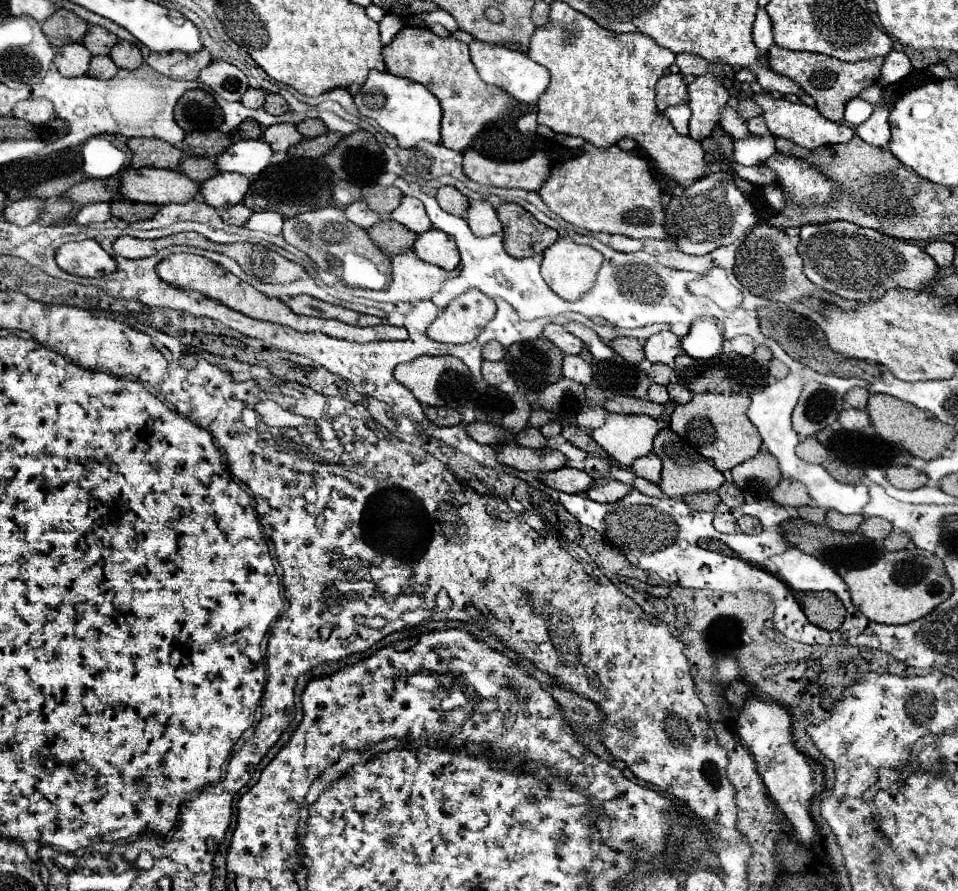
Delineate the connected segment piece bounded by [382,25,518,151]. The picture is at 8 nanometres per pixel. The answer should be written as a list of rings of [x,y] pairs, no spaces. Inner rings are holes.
[[[404,27],[394,41],[382,49],[382,55],[390,73],[426,85],[428,91],[438,97],[442,105],[442,145],[448,149],[464,151],[486,123],[500,119],[518,103],[512,95],[502,93],[478,77],[466,43],[454,37],[440,39],[426,27]]]

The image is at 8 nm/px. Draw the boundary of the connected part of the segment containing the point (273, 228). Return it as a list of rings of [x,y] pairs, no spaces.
[[[258,211],[250,217],[246,227],[252,229],[252,231],[264,231],[268,235],[280,235],[282,233],[282,223],[284,223],[284,217],[280,213],[276,213],[276,211]]]

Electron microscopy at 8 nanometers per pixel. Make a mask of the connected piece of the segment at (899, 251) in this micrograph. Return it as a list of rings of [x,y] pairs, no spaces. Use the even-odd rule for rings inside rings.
[[[846,221],[800,227],[798,253],[804,259],[804,275],[812,283],[852,301],[876,299],[890,289],[926,289],[938,275],[934,259],[918,245]]]

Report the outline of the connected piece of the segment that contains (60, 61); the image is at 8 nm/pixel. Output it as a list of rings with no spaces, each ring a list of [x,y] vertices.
[[[72,43],[72,45],[64,45],[58,49],[56,57],[54,57],[54,65],[58,67],[58,71],[64,77],[80,77],[84,73],[88,73],[88,65],[90,65],[90,53],[82,43]]]

